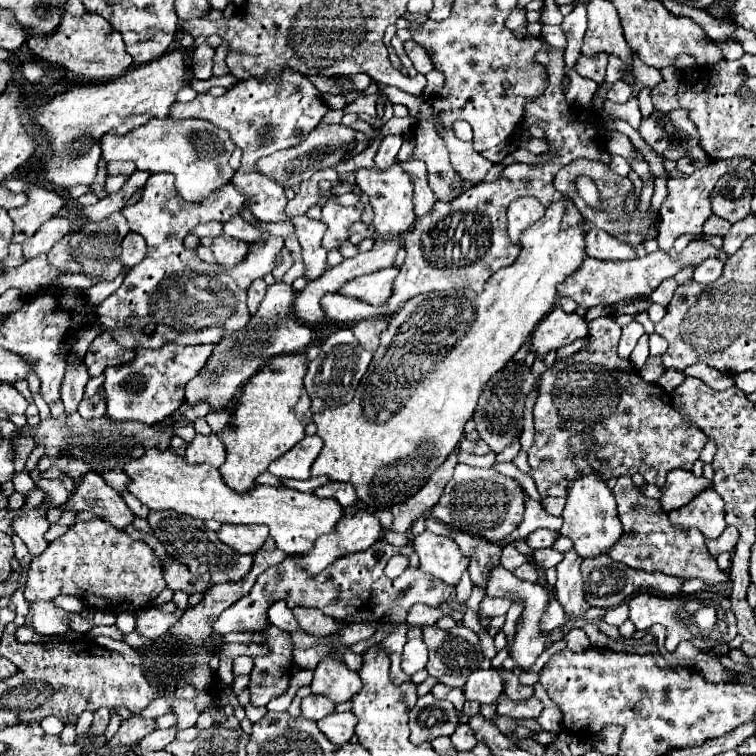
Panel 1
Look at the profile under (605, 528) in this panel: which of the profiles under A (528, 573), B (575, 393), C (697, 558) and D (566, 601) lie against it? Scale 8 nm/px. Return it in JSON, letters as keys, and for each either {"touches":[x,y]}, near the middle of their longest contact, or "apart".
{"A":"apart","B":{"touches":[584,474]},"C":{"touches":[618,519]},"D":{"touches":[578,553]}}

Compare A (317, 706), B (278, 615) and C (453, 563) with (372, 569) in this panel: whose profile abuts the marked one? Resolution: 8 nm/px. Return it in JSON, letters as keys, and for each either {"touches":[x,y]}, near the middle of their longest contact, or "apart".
{"A":"apart","B":{"touches":[272,603]},"C":{"touches":[425,571]}}

